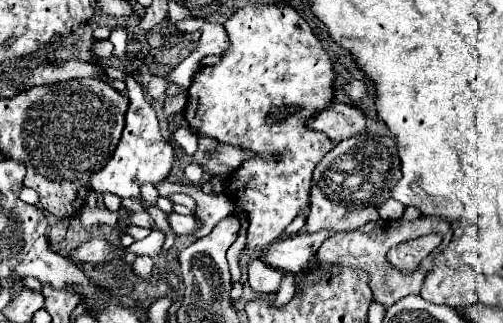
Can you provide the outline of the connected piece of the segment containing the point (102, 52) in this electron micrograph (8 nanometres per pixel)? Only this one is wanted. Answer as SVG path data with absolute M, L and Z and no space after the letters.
M97 39L97 41L93 43L93 47L91 47L91 53L93 53L95 57L107 59L107 57L111 57L111 53L113 53L113 45L111 45L109 39Z

